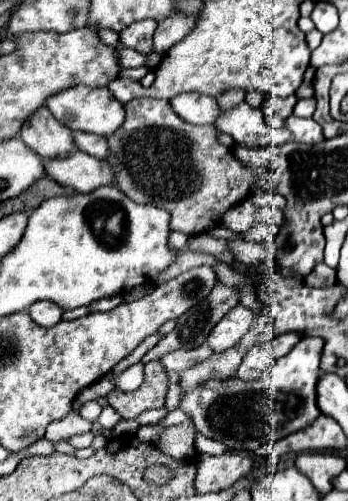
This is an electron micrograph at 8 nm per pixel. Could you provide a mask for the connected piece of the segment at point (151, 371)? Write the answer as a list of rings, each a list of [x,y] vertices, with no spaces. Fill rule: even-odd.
[[[160,361],[146,363],[144,383],[134,391],[114,389],[108,393],[110,405],[122,419],[134,419],[146,409],[164,407],[164,399],[168,393],[168,375],[162,369]]]

